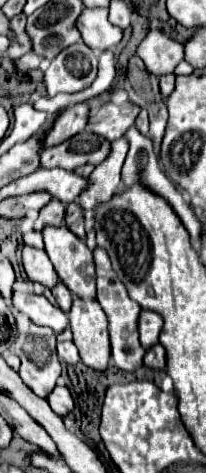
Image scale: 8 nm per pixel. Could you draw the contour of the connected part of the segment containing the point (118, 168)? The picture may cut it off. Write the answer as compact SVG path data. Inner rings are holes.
M122 137L120 141L112 143L112 155L100 163L90 179L92 179L92 187L80 195L80 205L84 211L94 211L98 205L108 203L114 195L120 193L123 186L121 181L122 163L124 157L128 153L128 139Z

